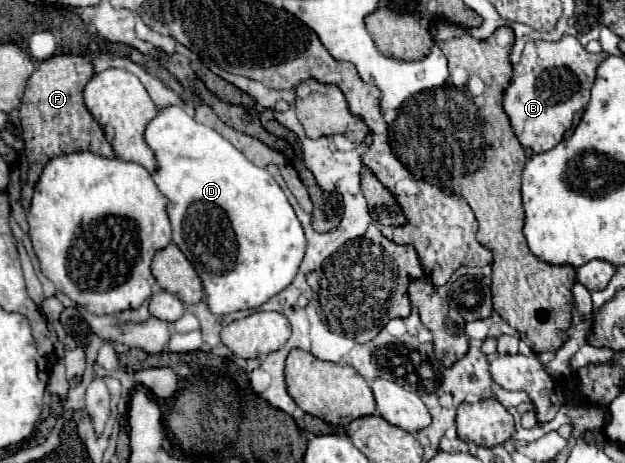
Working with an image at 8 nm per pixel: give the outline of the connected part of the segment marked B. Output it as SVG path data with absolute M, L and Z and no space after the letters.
M564 34L556 42L544 42L544 40L530 40L522 52L522 58L518 66L514 66L514 78L510 86L504 92L504 110L512 122L512 130L518 136L520 144L524 148L532 148L534 154L552 150L562 136L572 128L574 116L586 108L590 100L590 88L594 84L596 68L604 60L604 52L590 54L584 50L584 46L578 42L576 36Z

